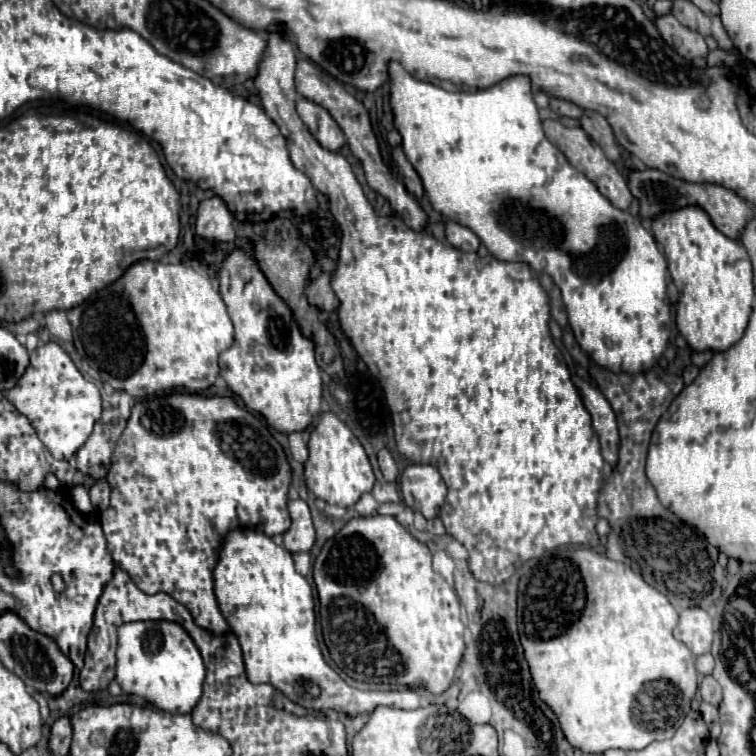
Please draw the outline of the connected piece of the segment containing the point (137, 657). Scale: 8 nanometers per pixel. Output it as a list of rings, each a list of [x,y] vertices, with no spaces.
[[[136,621],[118,629],[116,681],[122,691],[138,695],[168,713],[190,713],[202,697],[206,667],[186,629],[174,621]]]

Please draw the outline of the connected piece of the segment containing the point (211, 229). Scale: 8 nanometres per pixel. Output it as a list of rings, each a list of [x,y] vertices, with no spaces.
[[[210,197],[200,203],[196,217],[196,233],[200,237],[228,243],[230,227],[232,227],[232,213],[228,211],[226,203],[220,197]]]

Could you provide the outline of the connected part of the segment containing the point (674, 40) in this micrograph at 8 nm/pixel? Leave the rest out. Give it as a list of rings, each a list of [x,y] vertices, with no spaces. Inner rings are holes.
[[[672,13],[656,17],[654,23],[656,23],[662,39],[664,39],[670,47],[674,47],[674,49],[678,51],[678,55],[682,55],[684,59],[706,57],[708,47],[706,47],[706,43],[704,43],[704,37],[698,35],[696,31],[690,31],[688,27],[682,27]]]

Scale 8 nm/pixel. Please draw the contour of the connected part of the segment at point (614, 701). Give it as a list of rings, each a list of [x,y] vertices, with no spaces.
[[[568,547],[568,549],[556,549],[548,555],[544,555],[532,569],[528,569],[520,577],[518,585],[518,631],[520,631],[520,643],[524,647],[524,657],[530,665],[534,687],[538,689],[540,699],[556,713],[560,727],[570,741],[572,747],[584,751],[584,753],[604,753],[608,749],[644,749],[652,741],[670,739],[676,729],[682,725],[684,715],[690,711],[690,701],[696,693],[696,667],[694,667],[694,653],[678,639],[674,639],[672,629],[678,623],[678,611],[672,607],[672,603],[662,595],[658,589],[650,587],[642,575],[626,567],[624,563],[612,561],[590,547]]]

